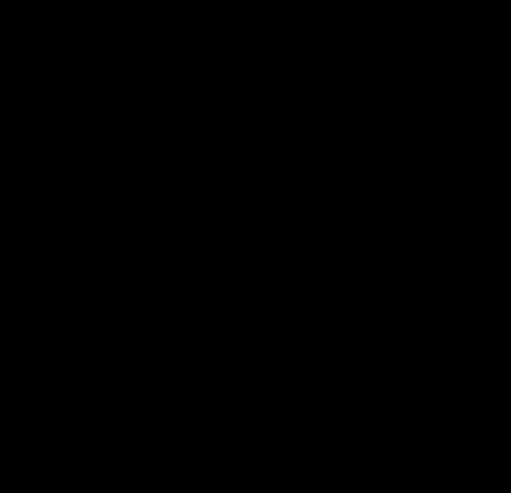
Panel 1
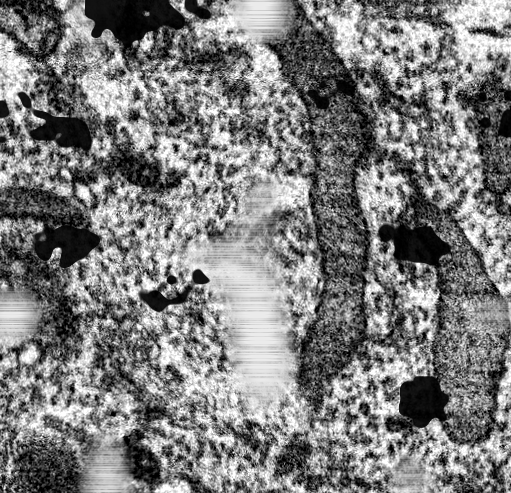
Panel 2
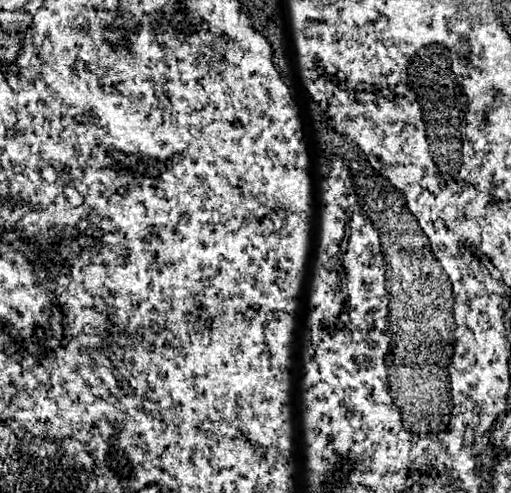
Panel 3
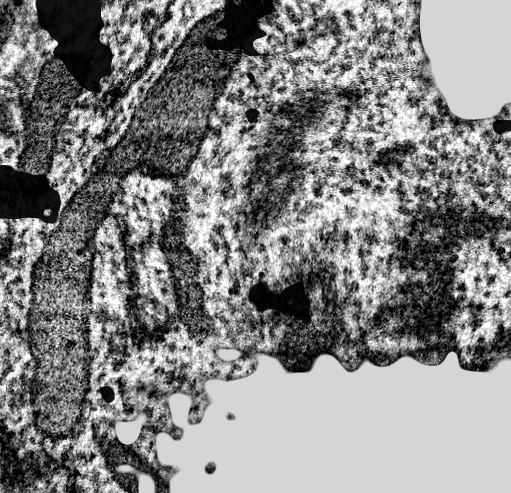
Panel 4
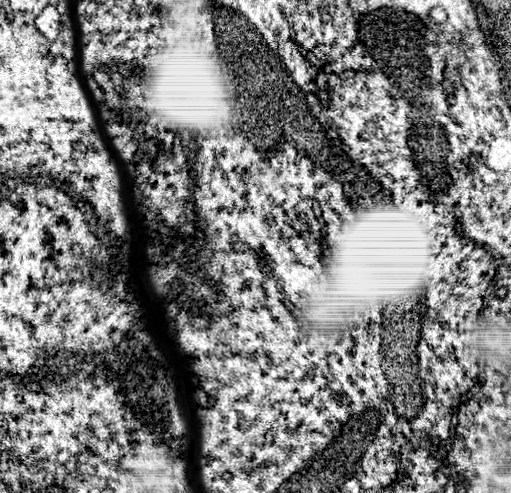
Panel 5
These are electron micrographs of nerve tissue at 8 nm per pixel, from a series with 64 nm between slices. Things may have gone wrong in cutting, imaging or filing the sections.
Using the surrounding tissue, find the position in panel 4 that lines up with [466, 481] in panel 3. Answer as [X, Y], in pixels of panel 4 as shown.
[16, 482]

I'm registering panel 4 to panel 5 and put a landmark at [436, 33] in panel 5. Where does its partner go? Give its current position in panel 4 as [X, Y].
[30, 76]

